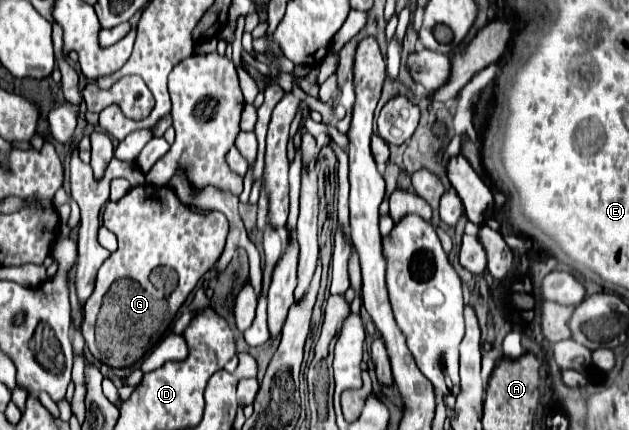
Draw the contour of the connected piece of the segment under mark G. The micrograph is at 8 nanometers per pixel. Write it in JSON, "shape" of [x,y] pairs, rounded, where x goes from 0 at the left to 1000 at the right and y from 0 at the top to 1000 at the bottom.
{"shape":[[[232,426],[210,435],[207,449],[200,449],[200,458],[191,467],[172,467],[162,519],[188,551],[188,579],[156,626],[149,681],[134,709],[130,779],[156,840],[175,853],[203,853],[226,840],[235,816],[261,784],[261,770],[267,770],[273,756],[277,733],[296,700],[299,681],[353,593],[366,523],[347,491],[315,495],[302,481],[293,481],[283,467],[277,440],[267,430],[248,435]]]}

